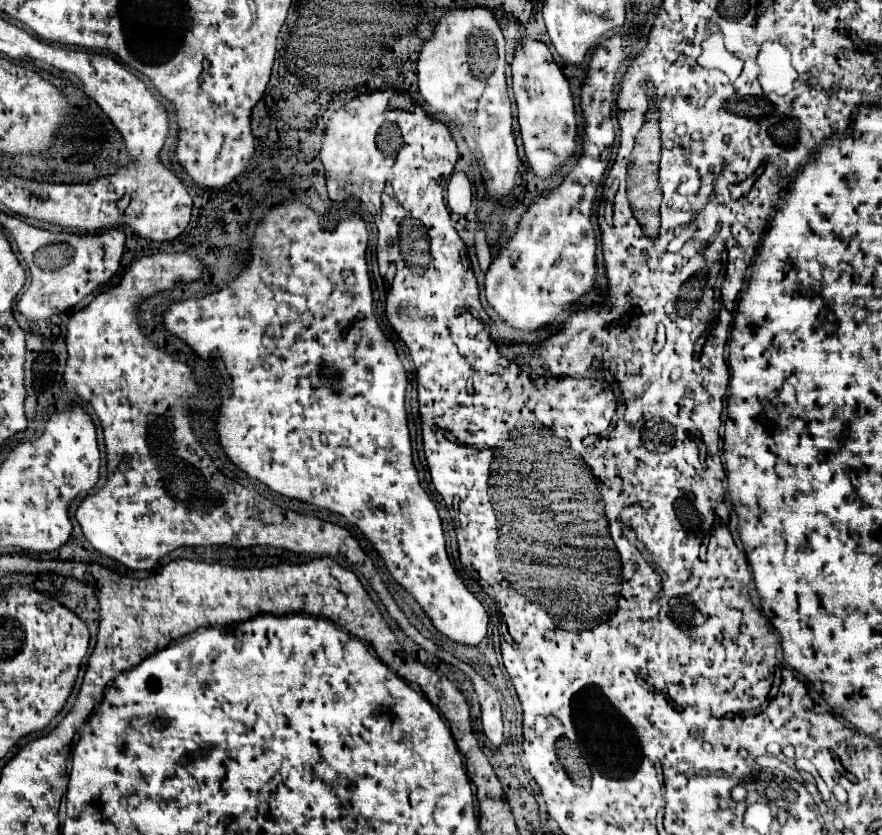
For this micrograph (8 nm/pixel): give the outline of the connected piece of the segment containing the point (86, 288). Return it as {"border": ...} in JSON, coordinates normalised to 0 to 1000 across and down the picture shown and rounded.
{"border":[[[14,263],[14,283],[36,328],[36,338],[18,366],[25,378],[36,383],[52,383],[61,376],[77,374],[109,345],[120,340],[136,319],[143,287],[138,275],[120,275],[107,283],[86,283],[39,273],[25,263]]]}

